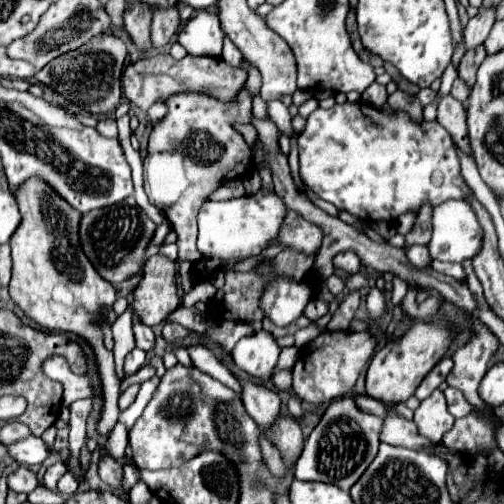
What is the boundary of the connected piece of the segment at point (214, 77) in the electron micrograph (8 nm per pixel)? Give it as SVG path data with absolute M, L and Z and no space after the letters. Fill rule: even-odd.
M169 53L149 55L135 63L131 63L123 71L123 93L131 101L131 105L147 111L157 101L167 101L175 93L195 91L195 93L207 93L219 101L233 101L241 87L247 81L247 73L243 69L235 69L227 65L221 57L193 57L187 55L181 61L175 61Z

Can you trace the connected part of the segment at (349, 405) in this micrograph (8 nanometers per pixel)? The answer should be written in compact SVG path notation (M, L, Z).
M343 397L333 401L323 413L319 425L311 431L311 435L305 441L303 453L297 461L295 479L331 483L341 487L343 491L349 491L375 459L381 443L381 427L383 419L367 411L361 411L353 399Z

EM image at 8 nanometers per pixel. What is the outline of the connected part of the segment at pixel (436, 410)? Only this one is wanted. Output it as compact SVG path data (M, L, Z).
M435 389L425 401L421 401L415 411L415 425L419 427L419 433L435 443L439 443L447 429L451 429L453 421L455 419L447 411L445 395L439 389Z

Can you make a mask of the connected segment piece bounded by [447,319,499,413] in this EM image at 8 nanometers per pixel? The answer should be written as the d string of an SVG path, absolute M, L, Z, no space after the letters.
M469 319L469 321L471 321L473 337L467 345L463 345L453 353L455 365L447 375L447 383L463 391L467 401L471 401L475 407L491 413L491 407L485 405L483 399L479 397L477 387L489 369L491 357L499 349L499 339L481 319Z

